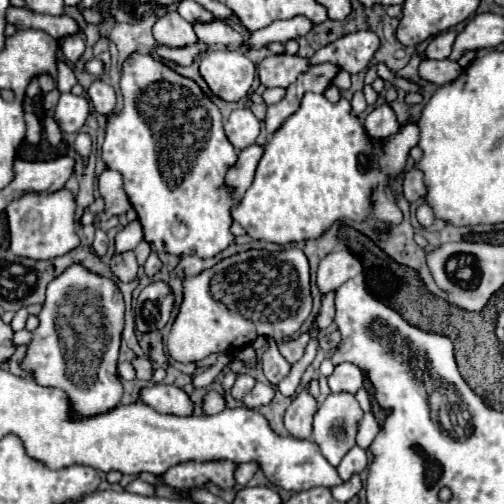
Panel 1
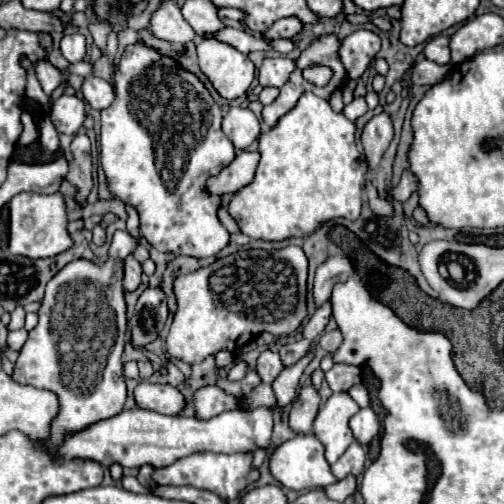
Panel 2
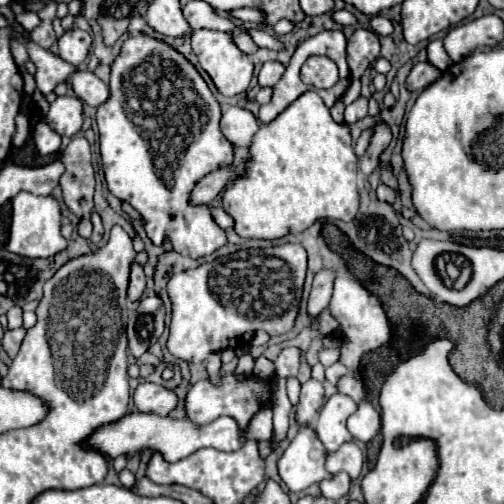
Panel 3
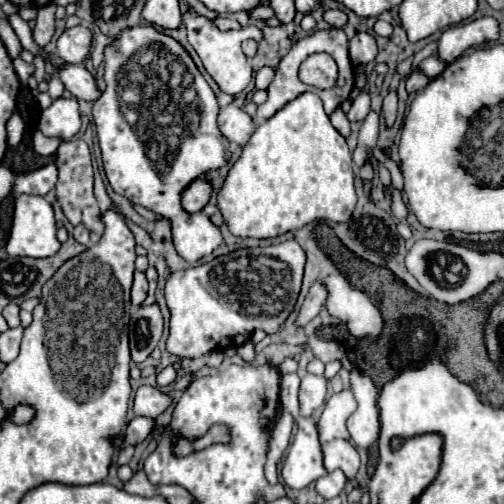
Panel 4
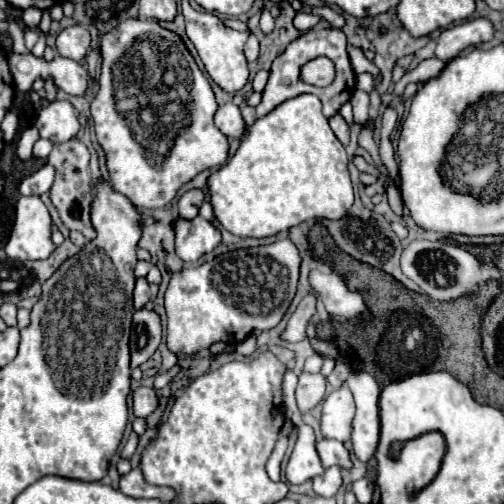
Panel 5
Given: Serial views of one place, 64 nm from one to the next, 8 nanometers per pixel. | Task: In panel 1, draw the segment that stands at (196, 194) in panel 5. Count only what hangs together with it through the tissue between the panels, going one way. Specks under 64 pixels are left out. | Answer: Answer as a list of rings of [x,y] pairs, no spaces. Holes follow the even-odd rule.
[[[252,144],[252,146],[244,148],[238,154],[236,164],[228,168],[228,172],[224,176],[224,184],[234,190],[234,198],[242,196],[248,190],[248,186],[252,184],[254,172],[256,172],[256,166],[258,166],[258,160],[260,160],[262,152],[264,152],[262,146]]]

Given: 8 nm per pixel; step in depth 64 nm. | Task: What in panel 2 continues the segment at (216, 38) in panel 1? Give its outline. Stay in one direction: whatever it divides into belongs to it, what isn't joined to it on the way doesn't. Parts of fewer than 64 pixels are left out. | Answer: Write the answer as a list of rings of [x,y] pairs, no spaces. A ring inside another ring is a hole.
[[[224,28],[220,32],[214,34],[218,40],[234,46],[236,50],[240,50],[242,54],[250,54],[254,51],[269,51],[271,50],[270,45],[267,42],[264,42],[260,36],[256,38],[254,34],[248,34],[244,30],[236,30],[236,28]]]

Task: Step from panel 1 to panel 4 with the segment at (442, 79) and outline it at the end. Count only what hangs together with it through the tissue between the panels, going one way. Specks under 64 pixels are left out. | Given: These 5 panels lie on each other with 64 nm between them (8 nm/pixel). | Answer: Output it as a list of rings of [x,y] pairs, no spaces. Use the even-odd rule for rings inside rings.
[[[416,72],[416,74],[412,74],[412,76],[406,80],[406,90],[408,90],[408,94],[418,92],[418,90],[422,90],[428,82],[430,82],[430,78],[426,78],[426,76],[422,76],[420,72]]]

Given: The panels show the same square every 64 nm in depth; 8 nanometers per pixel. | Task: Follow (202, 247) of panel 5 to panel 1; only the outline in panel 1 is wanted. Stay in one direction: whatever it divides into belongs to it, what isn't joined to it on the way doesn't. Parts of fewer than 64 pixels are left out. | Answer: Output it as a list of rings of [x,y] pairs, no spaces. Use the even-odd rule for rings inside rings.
[[[146,52],[130,54],[120,72],[120,92],[124,106],[120,112],[106,114],[106,138],[102,144],[102,160],[106,168],[122,174],[124,192],[138,210],[138,220],[144,228],[144,240],[156,252],[168,254],[194,254],[212,258],[234,240],[230,232],[230,210],[238,204],[232,198],[232,188],[224,186],[226,170],[236,162],[236,150],[228,142],[222,128],[222,114],[218,106],[200,90],[200,86],[186,76],[174,72],[166,62]]]

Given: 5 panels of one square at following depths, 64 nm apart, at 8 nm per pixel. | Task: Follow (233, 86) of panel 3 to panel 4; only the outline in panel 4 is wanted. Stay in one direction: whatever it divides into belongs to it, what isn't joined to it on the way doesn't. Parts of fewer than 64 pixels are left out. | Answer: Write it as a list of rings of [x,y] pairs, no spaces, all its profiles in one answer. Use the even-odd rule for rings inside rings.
[[[192,8],[184,10],[182,20],[184,20],[186,30],[188,30],[188,42],[194,46],[194,50],[198,52],[206,72],[214,78],[214,82],[220,86],[220,90],[226,92],[226,94],[232,94],[232,96],[242,92],[248,86],[248,82],[252,80],[252,68],[250,68],[248,58],[242,52],[242,42],[246,40],[246,36],[262,36],[260,30],[256,26],[246,26],[242,30],[222,32],[222,30],[216,28],[214,20],[206,18],[198,12],[192,12]]]

